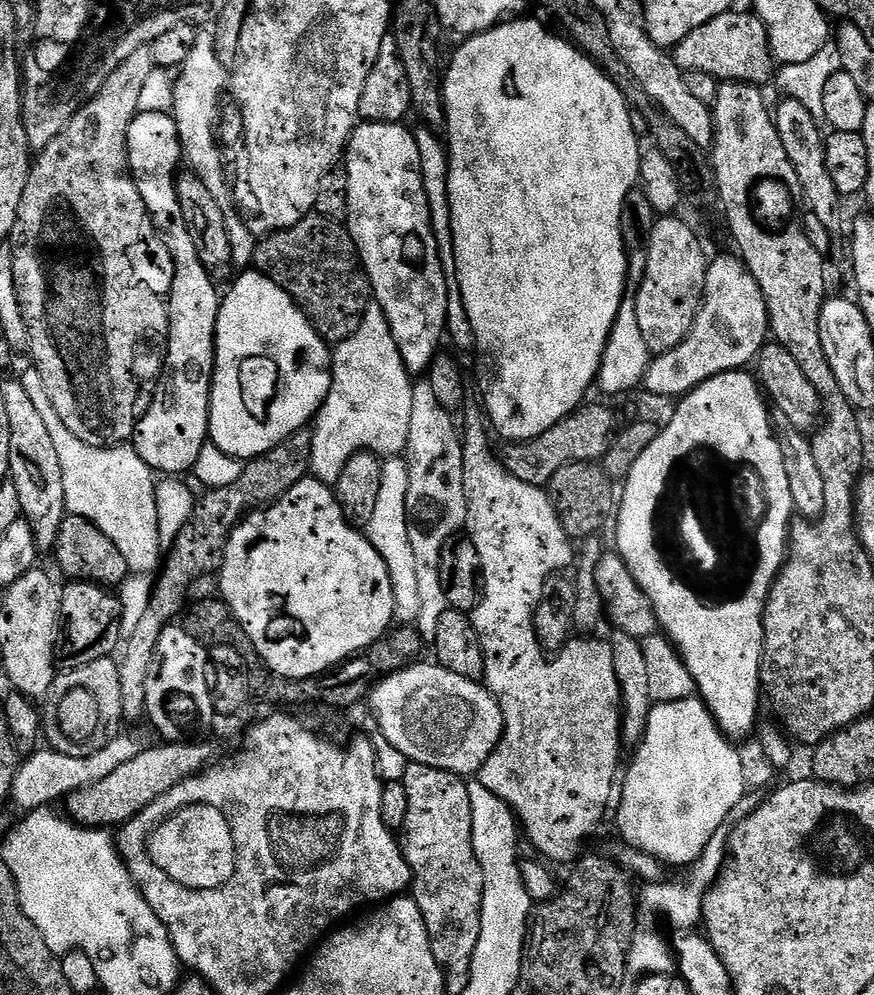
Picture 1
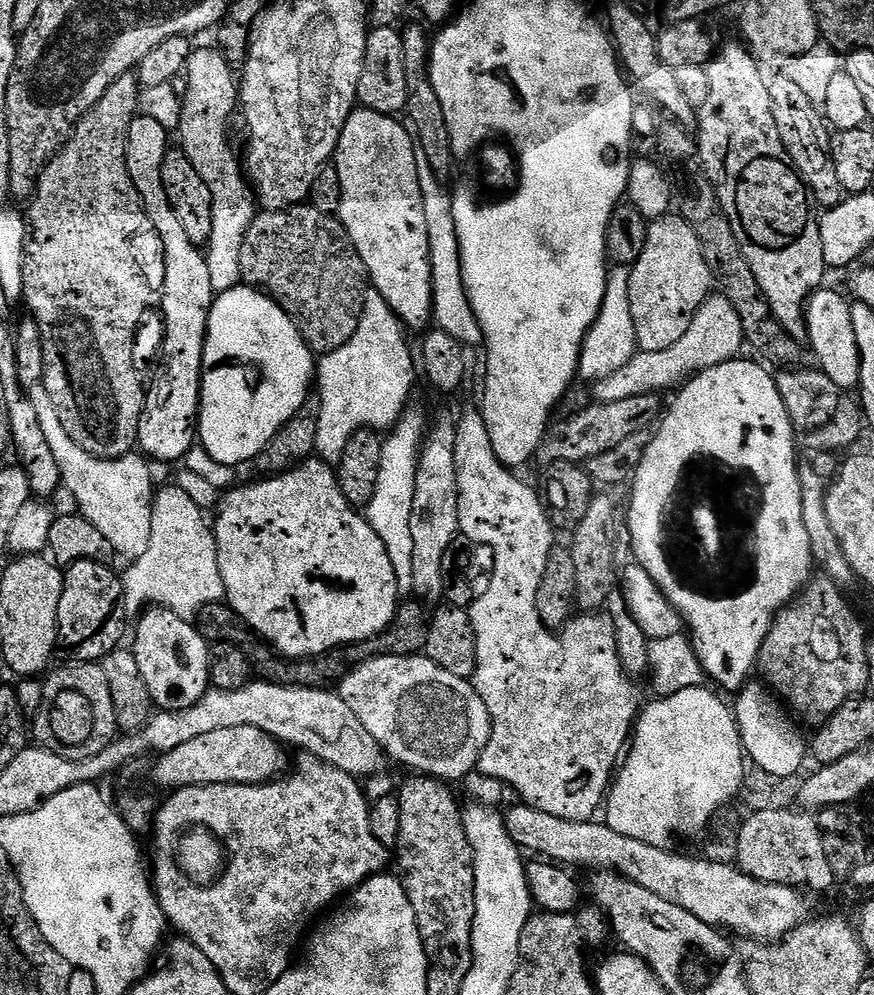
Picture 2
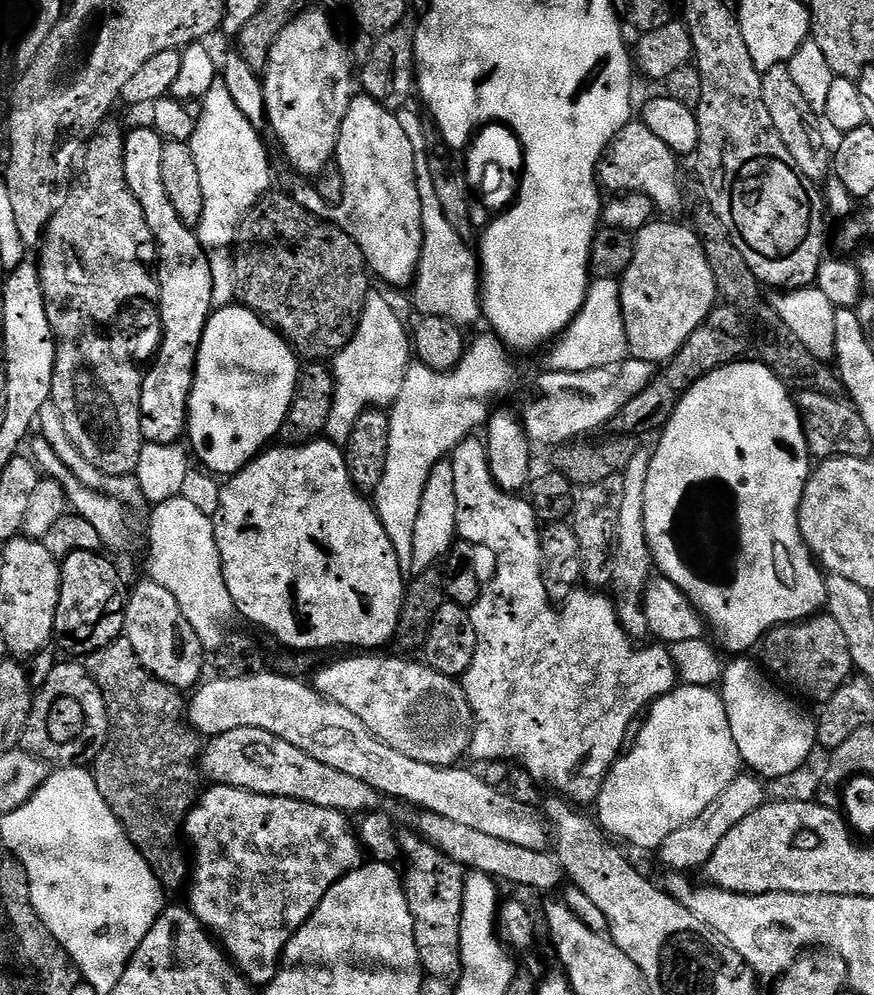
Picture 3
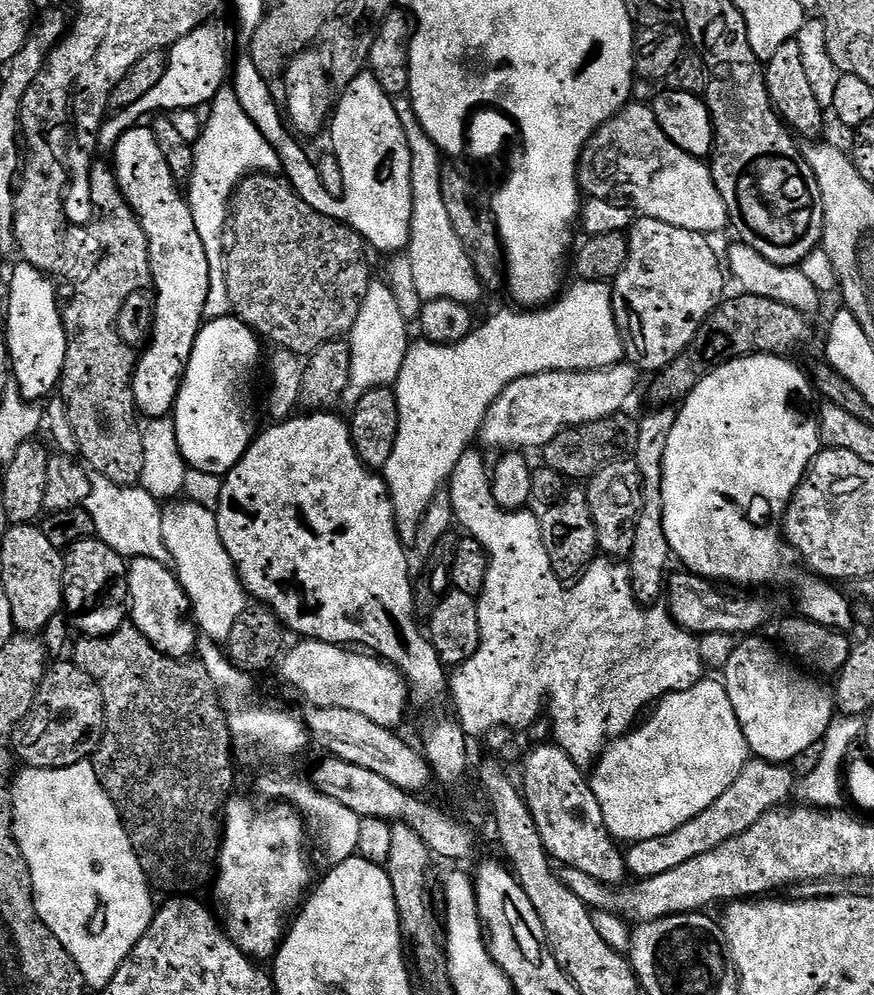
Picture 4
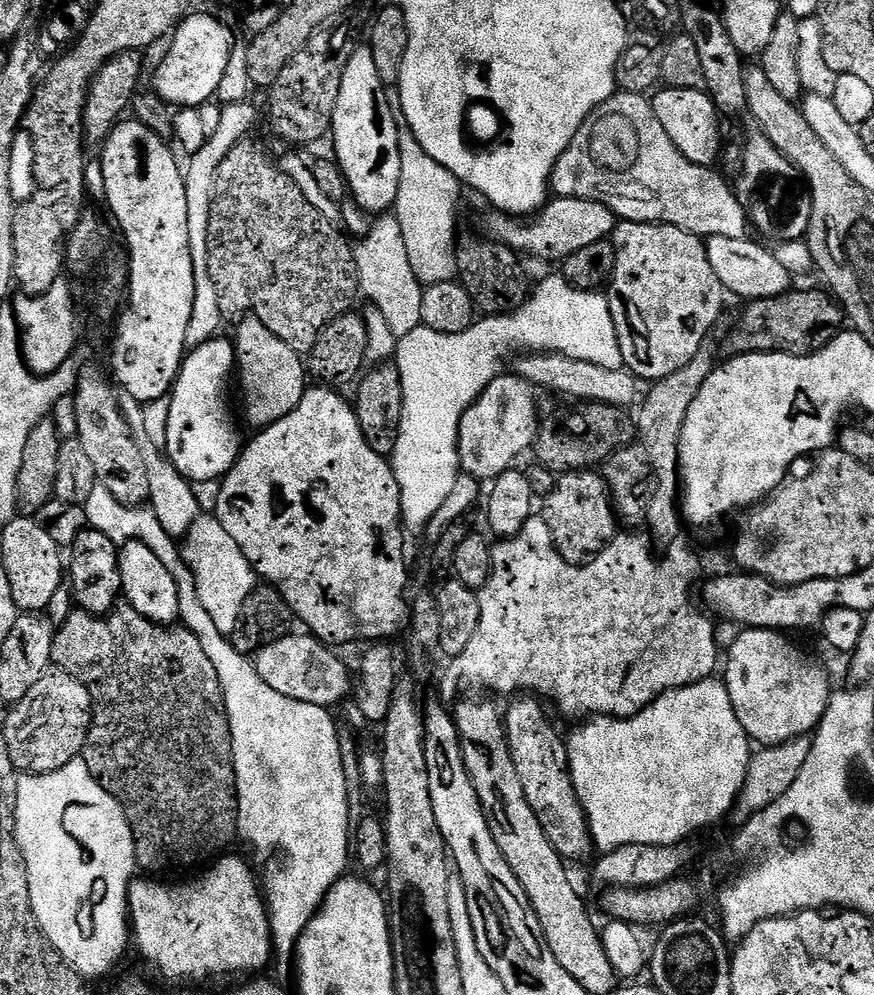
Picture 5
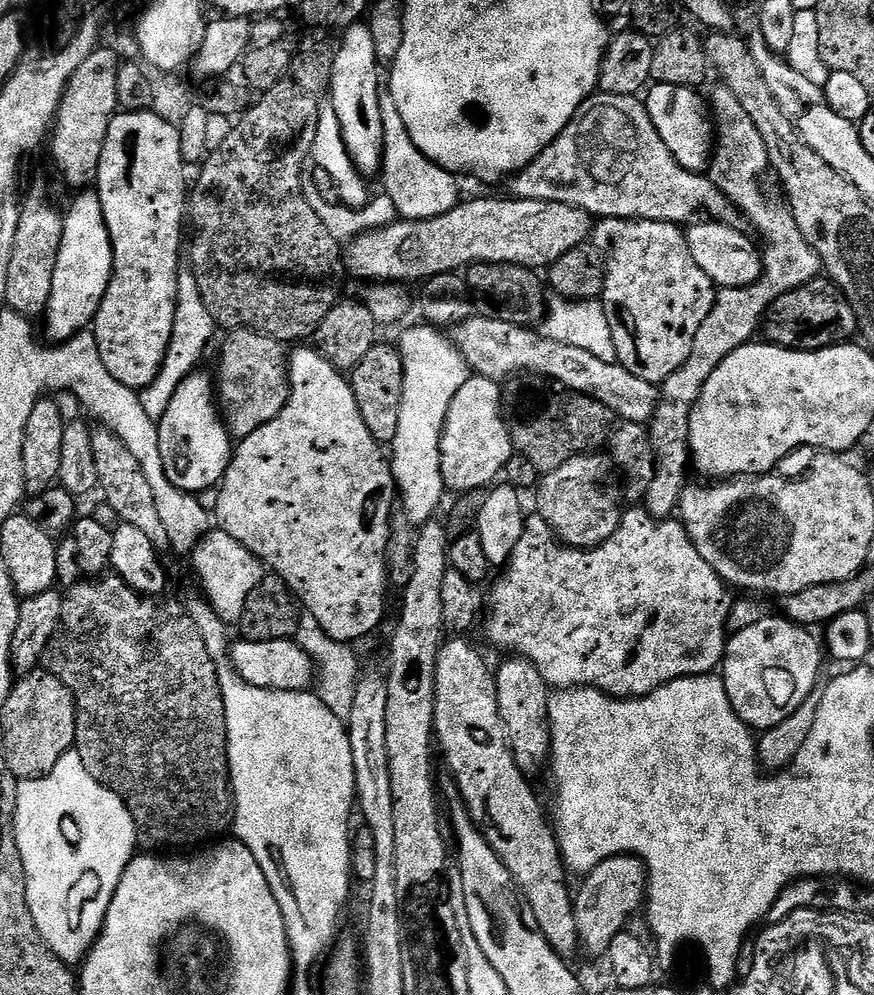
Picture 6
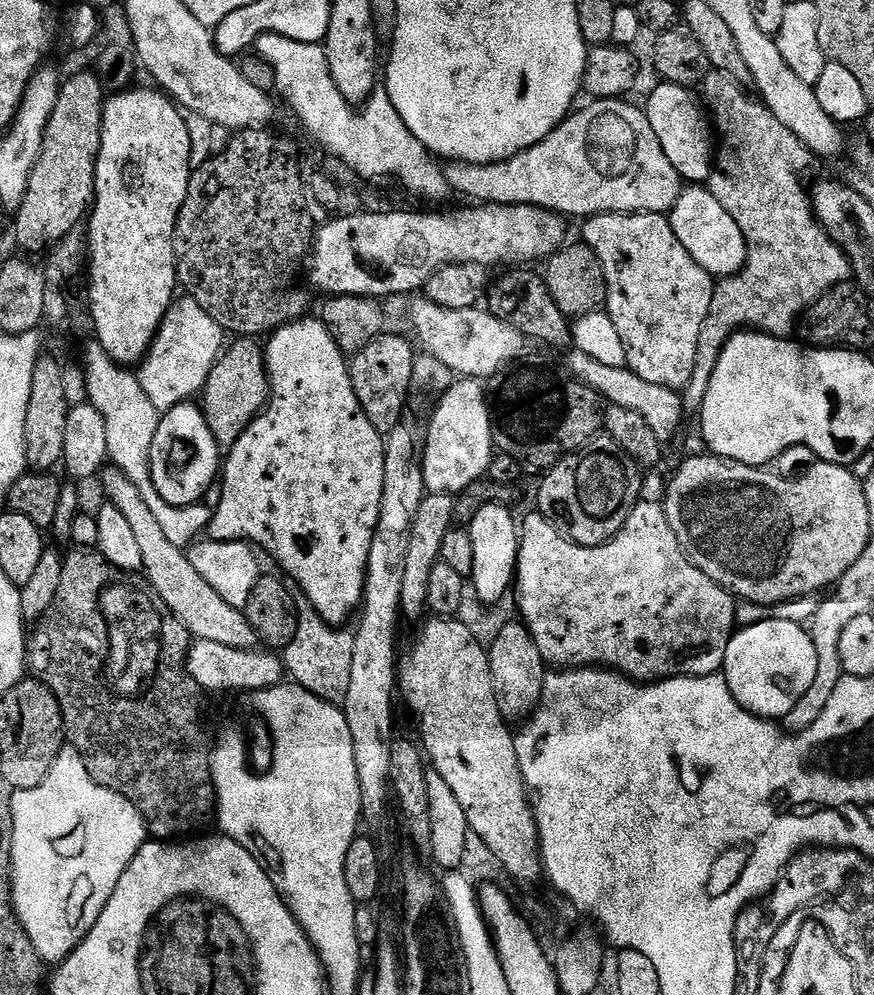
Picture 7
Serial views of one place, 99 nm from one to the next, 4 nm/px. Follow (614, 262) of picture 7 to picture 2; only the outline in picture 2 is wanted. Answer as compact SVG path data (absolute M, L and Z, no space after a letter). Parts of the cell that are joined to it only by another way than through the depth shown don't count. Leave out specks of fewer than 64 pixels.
M669 214L648 225L646 246L642 246L642 258L630 269L630 314L634 314L636 347L641 352L661 352L694 322L694 314L713 291L712 272L702 258L702 246L698 246L698 234L679 214Z

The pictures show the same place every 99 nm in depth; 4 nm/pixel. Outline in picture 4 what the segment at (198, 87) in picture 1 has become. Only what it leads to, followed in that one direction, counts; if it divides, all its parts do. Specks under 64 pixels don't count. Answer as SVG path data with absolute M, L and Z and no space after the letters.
M230 86L220 88L211 100L204 120L204 131L194 145L193 170L186 181L186 199L198 238L206 246L206 262L210 268L210 290L206 294L204 317L217 320L231 313L232 303L226 290L226 229L230 224L230 201L240 181L253 174L276 174L281 171L278 154L246 116Z

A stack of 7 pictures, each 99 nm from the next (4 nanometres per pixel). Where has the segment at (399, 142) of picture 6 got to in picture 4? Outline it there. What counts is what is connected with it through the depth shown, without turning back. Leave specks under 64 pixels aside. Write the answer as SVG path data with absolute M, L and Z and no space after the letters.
M403 95L395 97L395 102L412 159L414 206L406 255L413 267L417 292L423 301L450 298L450 302L462 302L469 306L476 306L480 295L485 295L486 289L480 283L478 274L474 274L474 266L470 266L470 258L466 258L462 250L462 242L458 242L458 234L454 234L450 214L446 214L446 202L442 202L442 182L440 181L442 153L418 122L411 99Z

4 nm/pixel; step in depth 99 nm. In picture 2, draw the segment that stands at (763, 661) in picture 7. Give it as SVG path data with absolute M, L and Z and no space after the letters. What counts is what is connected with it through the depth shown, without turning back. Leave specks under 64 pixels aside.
M745 683L735 697L734 715L740 730L740 743L746 756L767 774L795 777L804 764L804 756L806 760L806 740L792 725L793 717L785 711L781 701L763 683L752 683Z

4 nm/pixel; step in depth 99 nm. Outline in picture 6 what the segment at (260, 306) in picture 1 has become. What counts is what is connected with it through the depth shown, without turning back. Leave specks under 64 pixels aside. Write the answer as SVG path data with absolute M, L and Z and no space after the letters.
M194 371L178 386L174 398L170 399L166 407L165 416L158 421L162 466L166 478L178 490L193 494L219 485L234 451L233 441L214 399L213 377L203 376L201 372Z

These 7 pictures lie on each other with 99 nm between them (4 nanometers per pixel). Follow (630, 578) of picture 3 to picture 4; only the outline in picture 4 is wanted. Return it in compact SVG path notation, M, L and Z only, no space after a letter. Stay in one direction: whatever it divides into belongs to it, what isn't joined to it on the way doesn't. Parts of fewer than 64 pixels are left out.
M660 406L649 416L641 415L638 426L638 446L634 453L634 459L638 470L642 474L642 482L650 493L649 499L642 506L640 517L635 524L634 546L630 557L632 569L632 589L636 595L636 601L645 606L652 606L661 599L666 588L666 577L669 575L668 563L673 563L674 557L670 550L670 542L667 541L664 519L662 518L662 466L666 458L666 442L670 438L670 430L674 430L677 409L672 406Z

